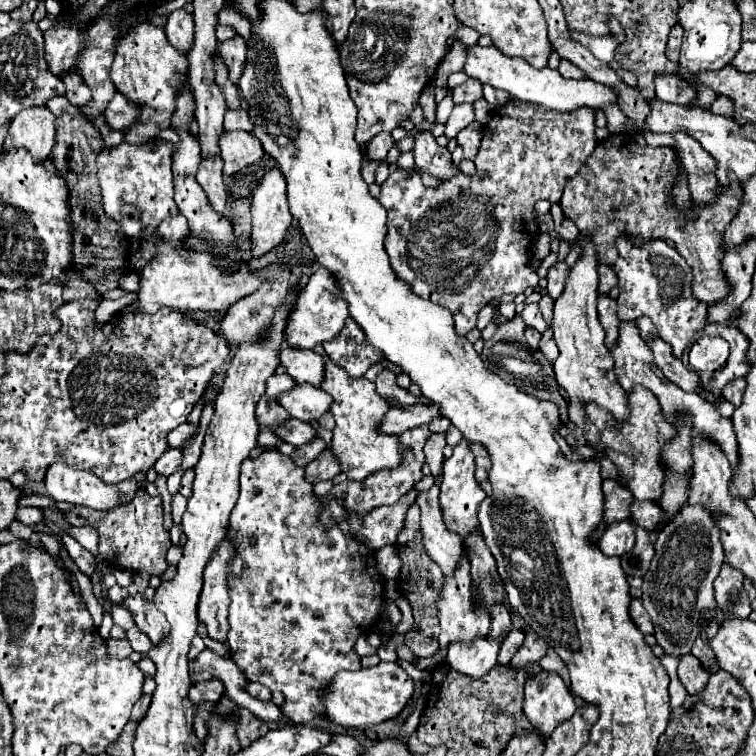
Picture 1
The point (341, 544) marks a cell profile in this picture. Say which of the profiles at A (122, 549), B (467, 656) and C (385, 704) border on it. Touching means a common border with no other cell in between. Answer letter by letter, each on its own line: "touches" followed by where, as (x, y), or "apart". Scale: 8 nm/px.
A: apart
B: apart
C: touches (328, 686)

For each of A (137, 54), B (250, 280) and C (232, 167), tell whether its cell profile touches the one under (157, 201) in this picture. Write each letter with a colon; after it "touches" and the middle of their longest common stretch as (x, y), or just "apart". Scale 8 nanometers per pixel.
A: touches (140, 144)
B: touches (163, 220)
C: apart

